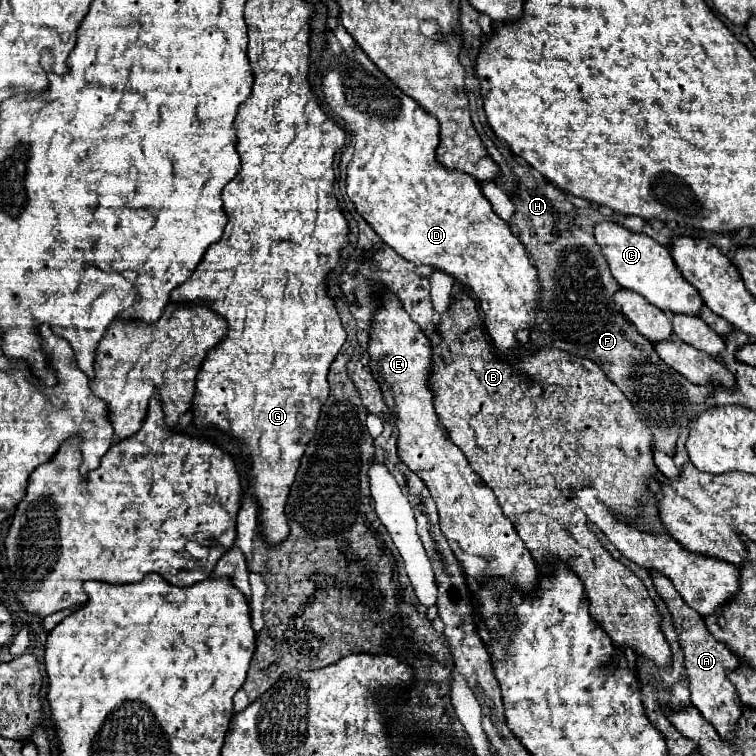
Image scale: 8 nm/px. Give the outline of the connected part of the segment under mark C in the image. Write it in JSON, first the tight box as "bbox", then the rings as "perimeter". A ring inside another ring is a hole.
{"bbox":[594,221,702,315],"perimeter":[[[602,221],[594,227],[594,237],[596,243],[600,245],[602,255],[608,261],[608,267],[614,275],[614,279],[620,283],[624,289],[632,289],[640,293],[644,299],[648,299],[652,305],[660,307],[662,311],[670,313],[684,313],[684,315],[698,315],[702,309],[702,297],[698,291],[680,275],[676,269],[670,251],[648,237],[646,233],[630,233],[626,227],[612,223],[612,221]]]}

